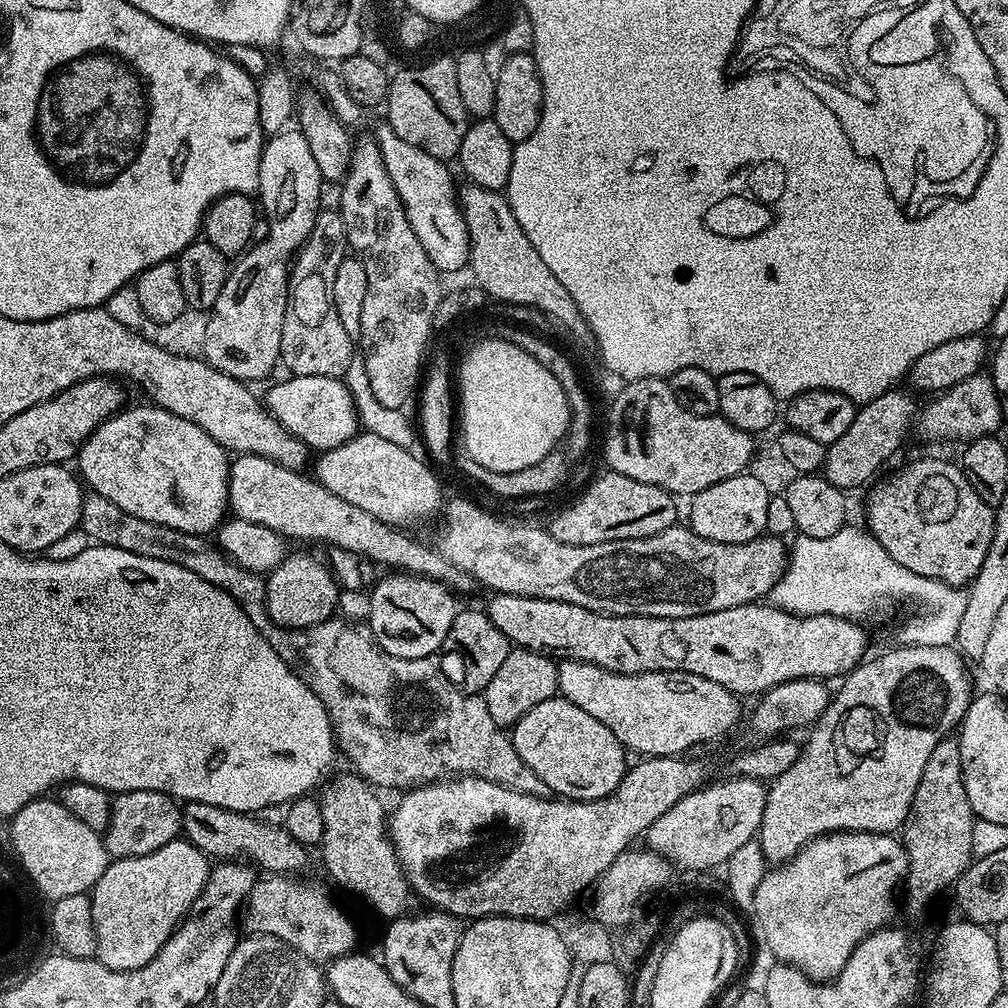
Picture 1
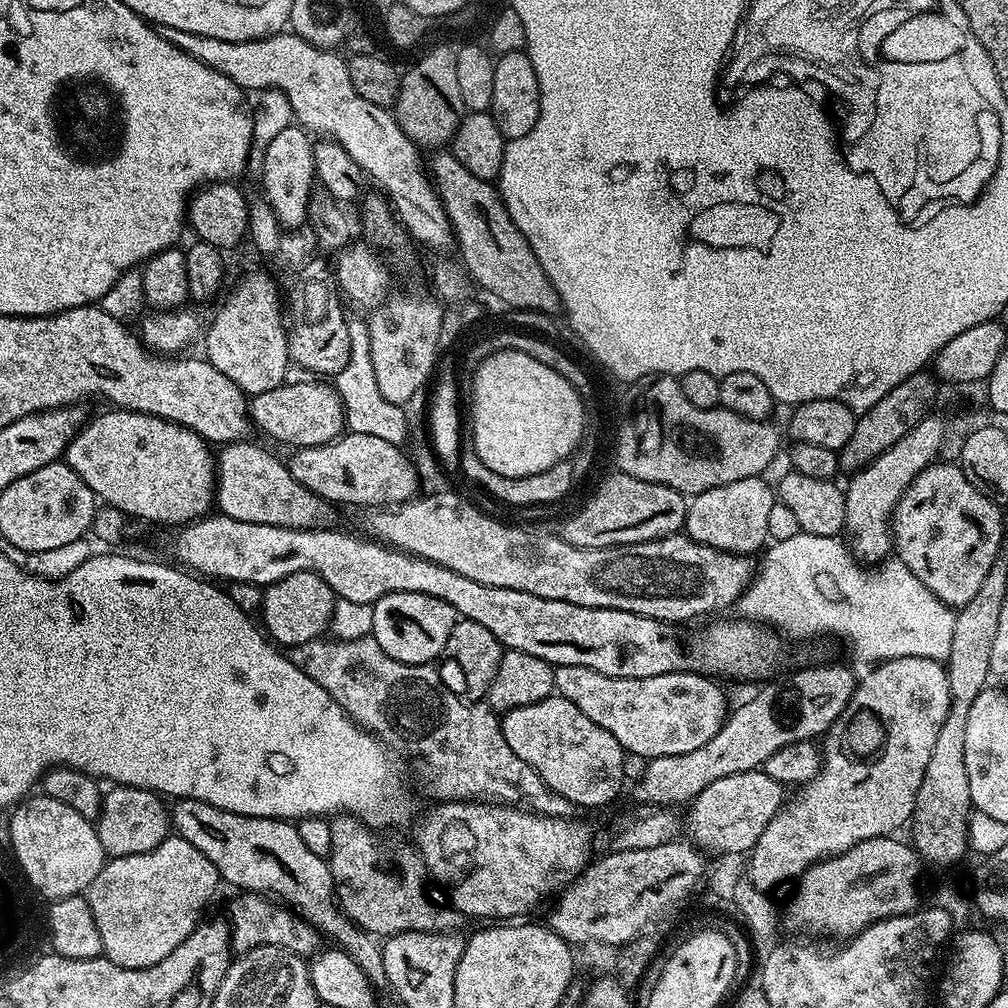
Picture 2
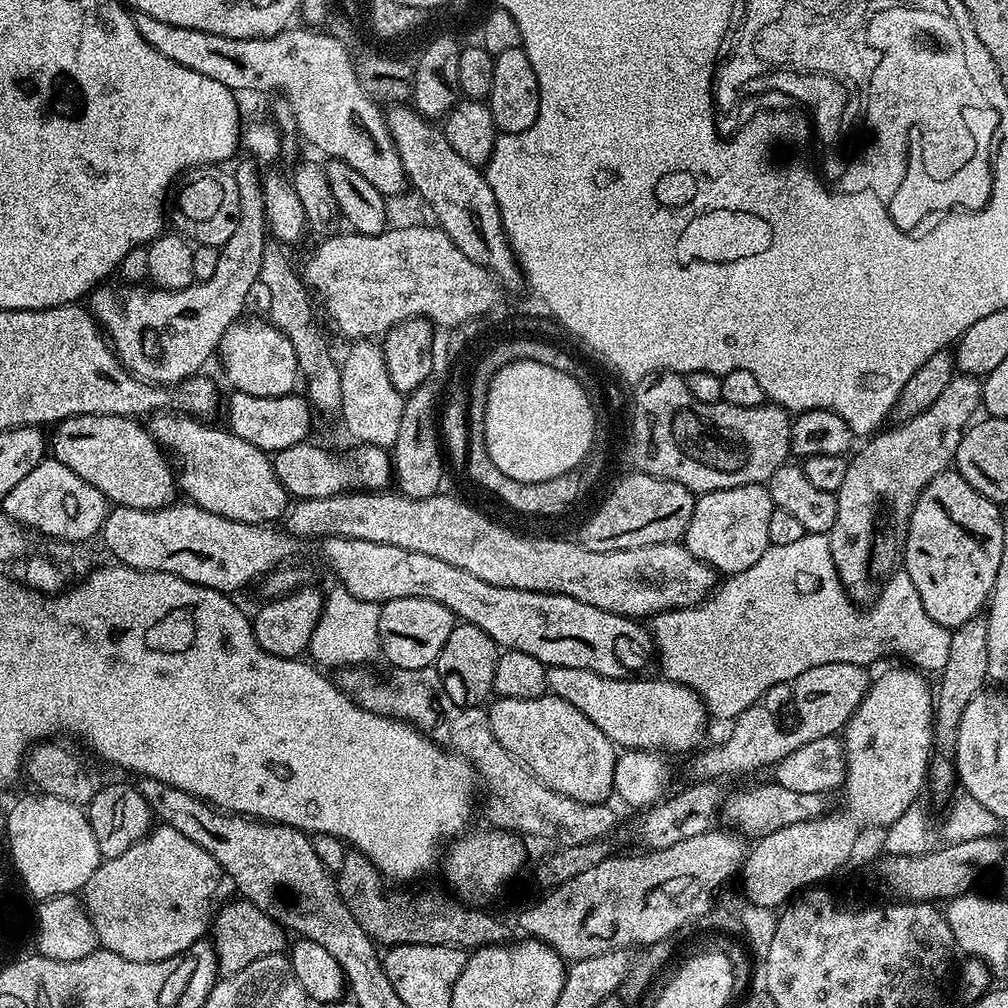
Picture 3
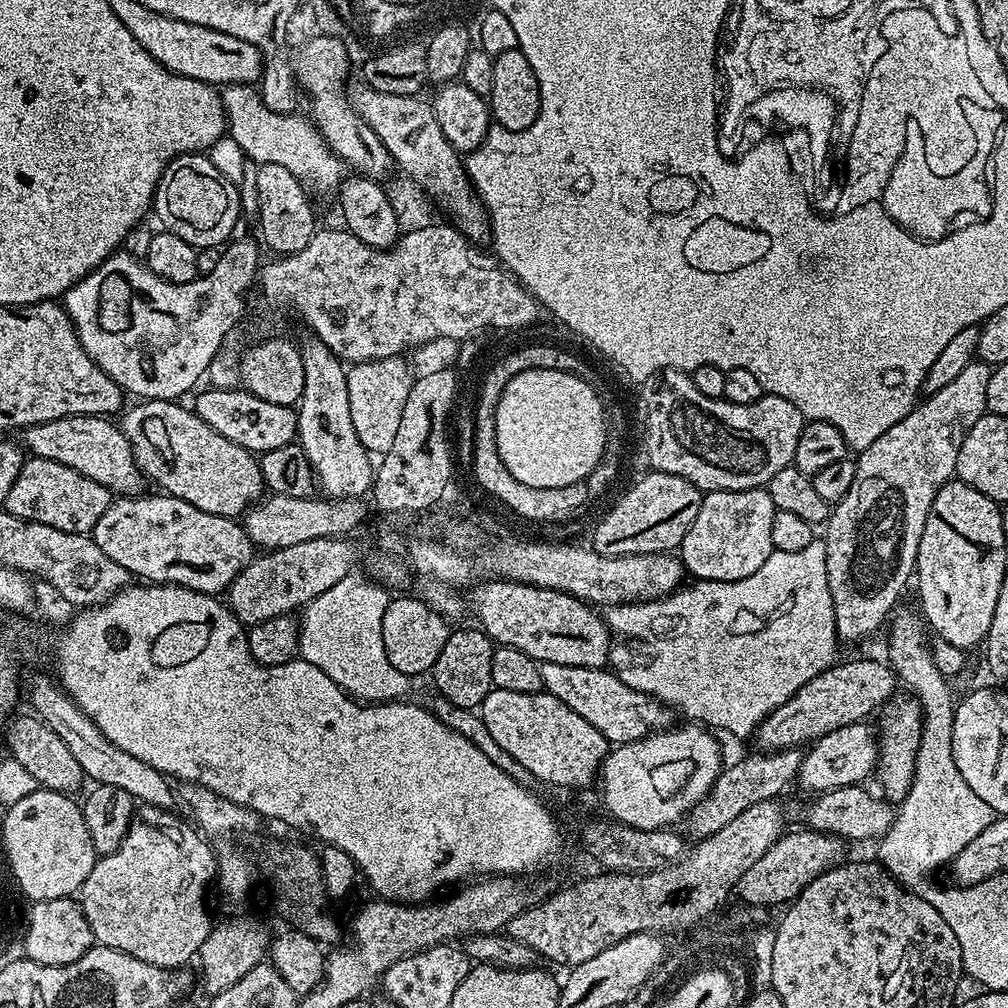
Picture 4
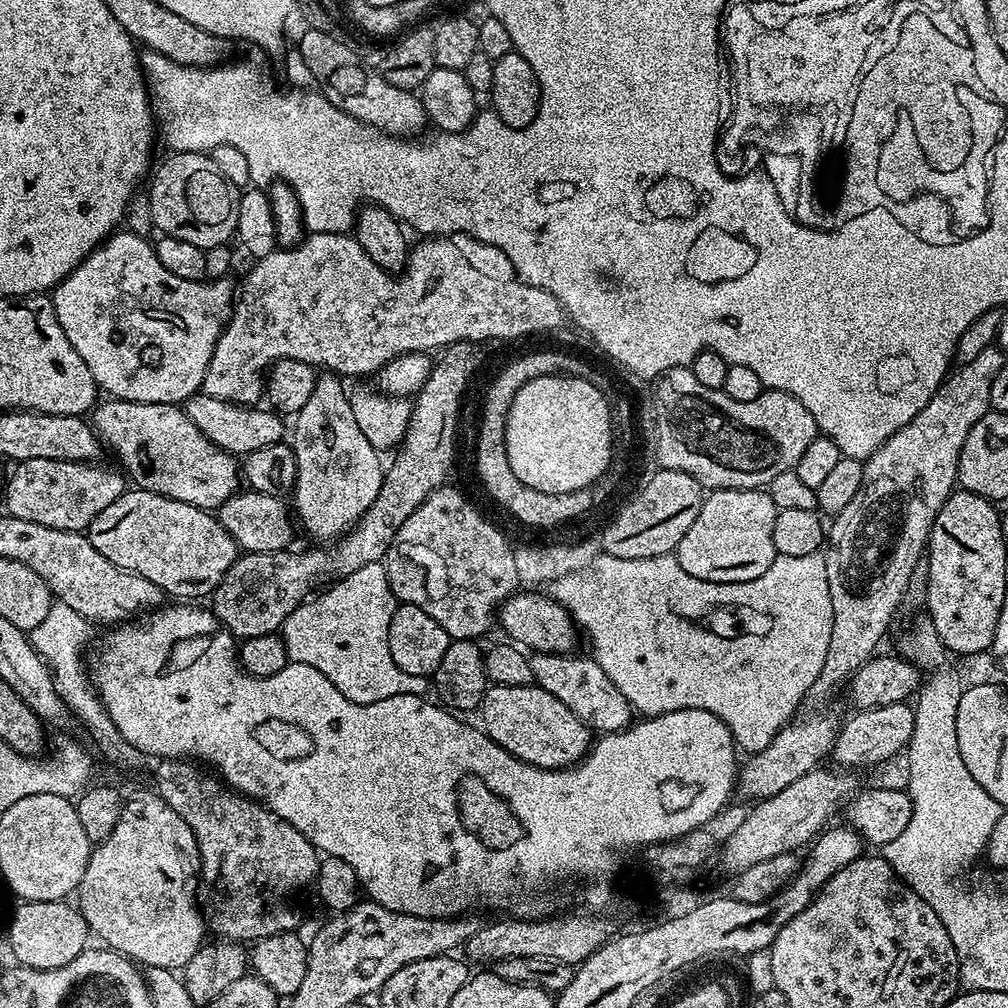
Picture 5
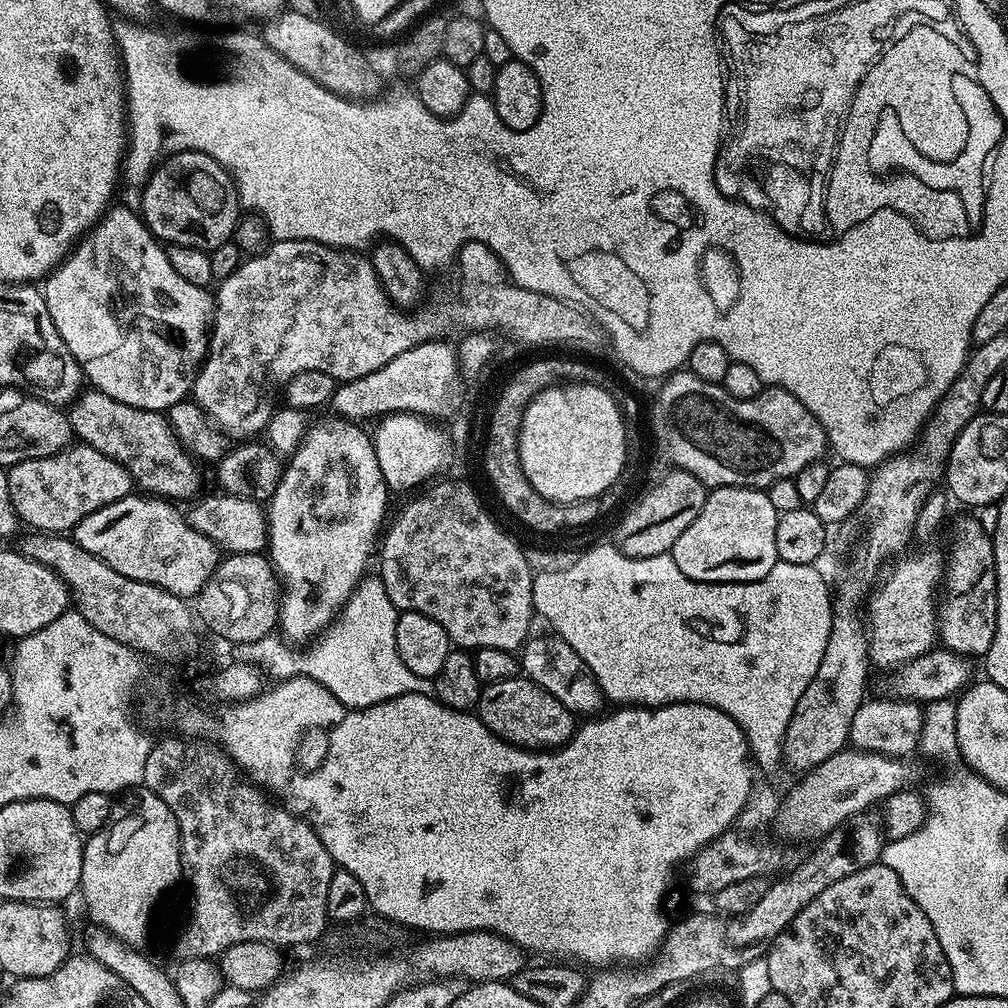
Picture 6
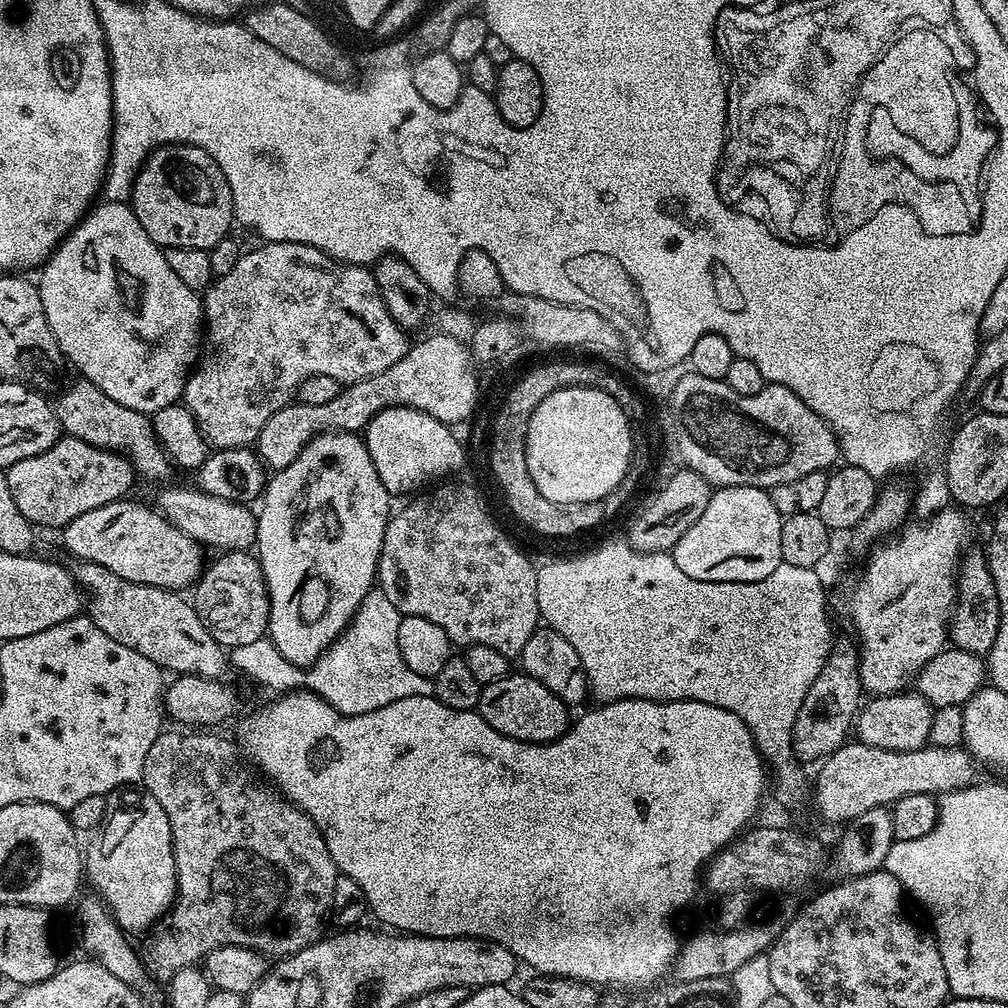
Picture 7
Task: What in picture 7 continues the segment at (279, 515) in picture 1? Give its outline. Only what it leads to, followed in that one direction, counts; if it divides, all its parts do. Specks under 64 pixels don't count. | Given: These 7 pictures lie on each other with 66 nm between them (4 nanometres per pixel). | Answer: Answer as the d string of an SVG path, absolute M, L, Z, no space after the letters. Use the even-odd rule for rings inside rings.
M76 378L76 381L54 400L56 416L60 427L67 435L78 438L95 448L104 448L108 452L118 452L126 457L135 468L137 477L148 480L164 480L174 469L160 437L153 427L153 421L145 413L130 410L122 402L114 402L107 394L102 394L98 386L89 380Z

